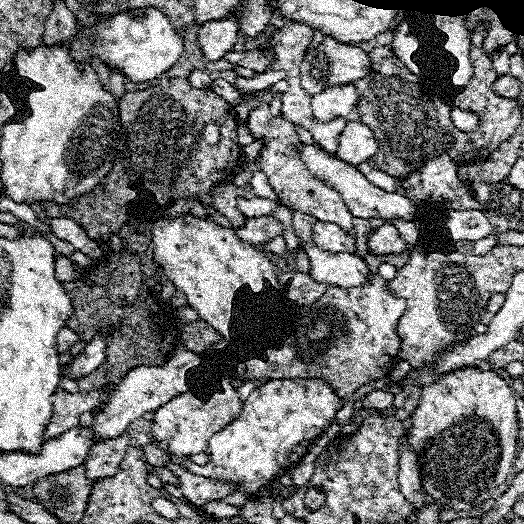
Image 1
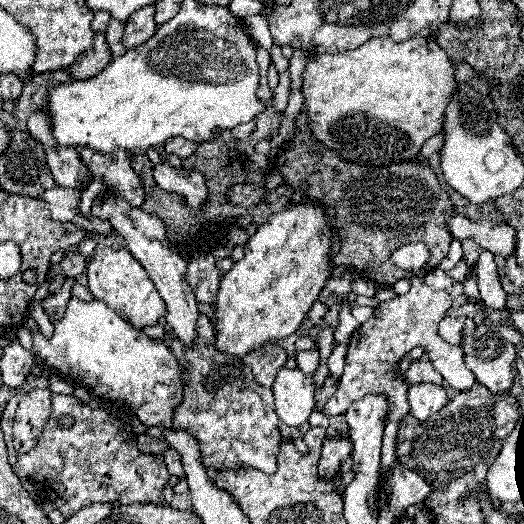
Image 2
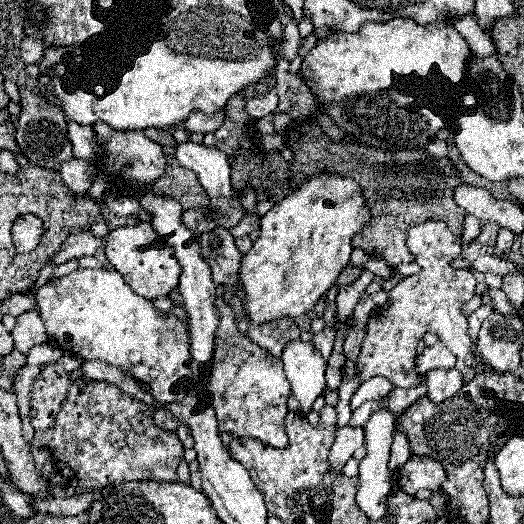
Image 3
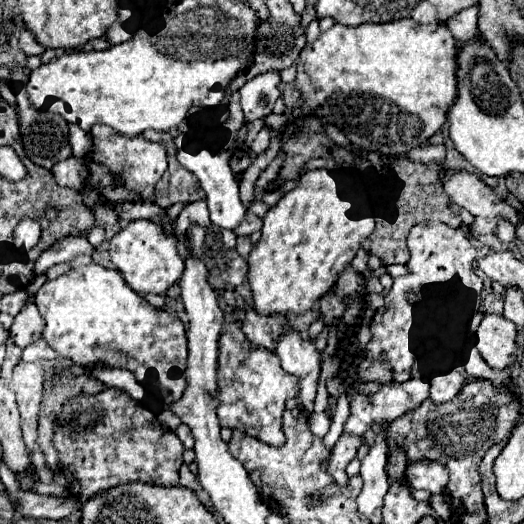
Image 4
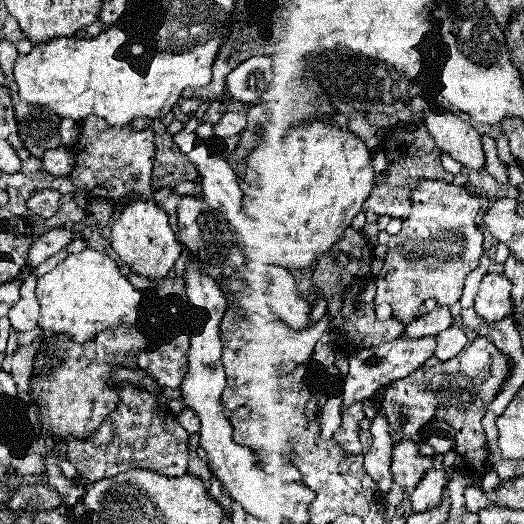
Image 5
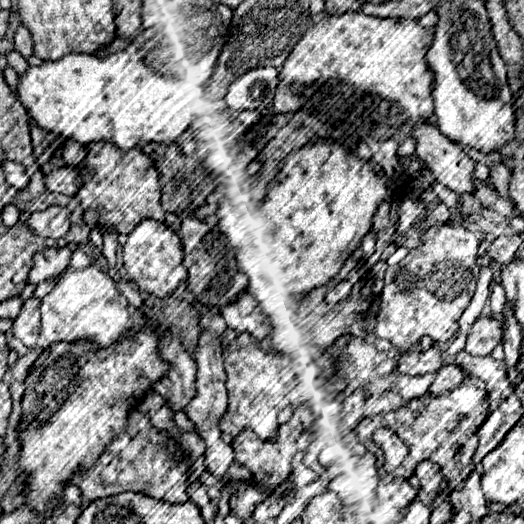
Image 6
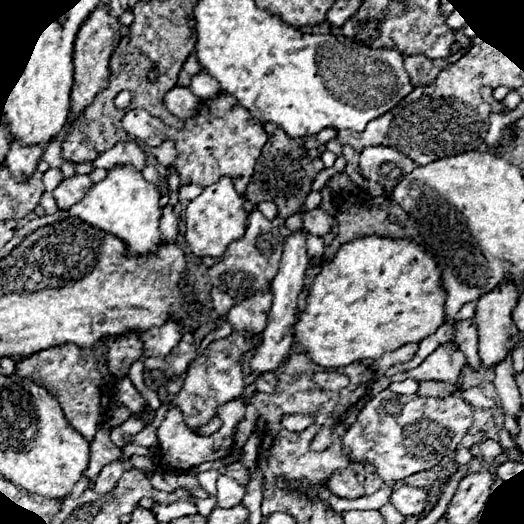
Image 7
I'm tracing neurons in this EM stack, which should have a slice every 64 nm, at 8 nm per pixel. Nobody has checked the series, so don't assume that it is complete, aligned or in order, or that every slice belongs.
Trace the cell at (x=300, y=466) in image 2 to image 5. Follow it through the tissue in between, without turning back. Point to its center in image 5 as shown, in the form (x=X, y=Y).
(x=342, y=488)

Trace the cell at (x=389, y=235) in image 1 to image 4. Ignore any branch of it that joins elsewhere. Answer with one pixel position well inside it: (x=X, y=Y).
(x=347, y=449)

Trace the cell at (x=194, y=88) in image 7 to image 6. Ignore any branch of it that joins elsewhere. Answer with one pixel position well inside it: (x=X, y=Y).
(x=74, y=153)

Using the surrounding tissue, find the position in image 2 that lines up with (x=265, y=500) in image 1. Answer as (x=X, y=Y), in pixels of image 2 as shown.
(x=56, y=371)

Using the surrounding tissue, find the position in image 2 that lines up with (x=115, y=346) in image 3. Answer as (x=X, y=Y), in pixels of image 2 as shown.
(x=100, y=372)

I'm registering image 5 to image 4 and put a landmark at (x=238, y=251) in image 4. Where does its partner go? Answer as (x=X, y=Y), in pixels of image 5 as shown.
(x=236, y=234)

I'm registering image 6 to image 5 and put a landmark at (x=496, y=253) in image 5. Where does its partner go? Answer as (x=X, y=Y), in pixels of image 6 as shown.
(x=492, y=291)

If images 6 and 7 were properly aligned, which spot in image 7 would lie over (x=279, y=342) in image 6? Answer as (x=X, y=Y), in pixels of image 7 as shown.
(x=255, y=364)

